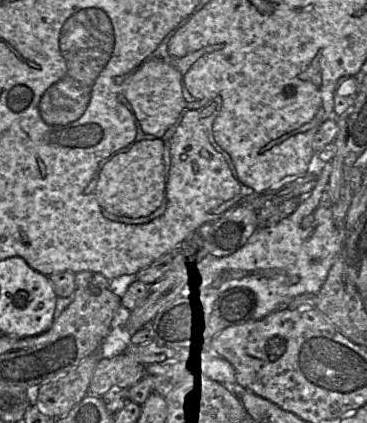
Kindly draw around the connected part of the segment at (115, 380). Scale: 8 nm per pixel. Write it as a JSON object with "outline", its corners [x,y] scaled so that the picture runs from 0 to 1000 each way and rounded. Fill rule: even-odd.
{"outline":[[[332,837],[264,858],[245,898],[240,934],[278,939],[305,917],[351,920],[395,889],[395,868]]]}

